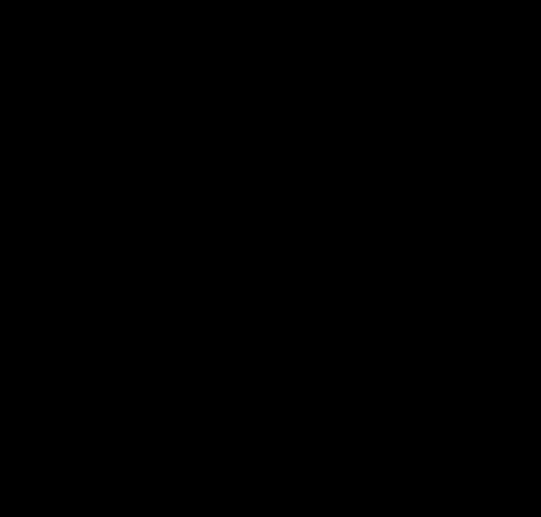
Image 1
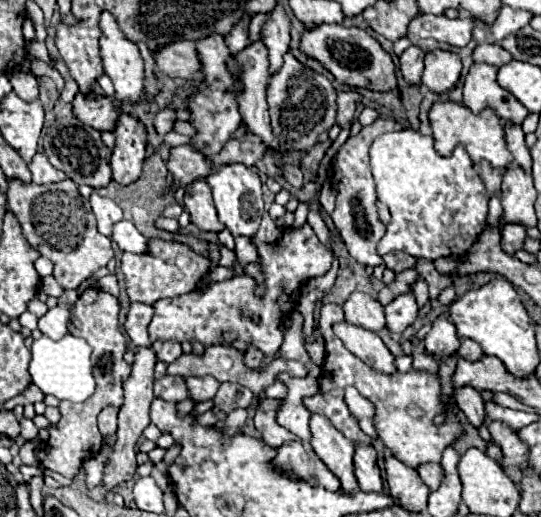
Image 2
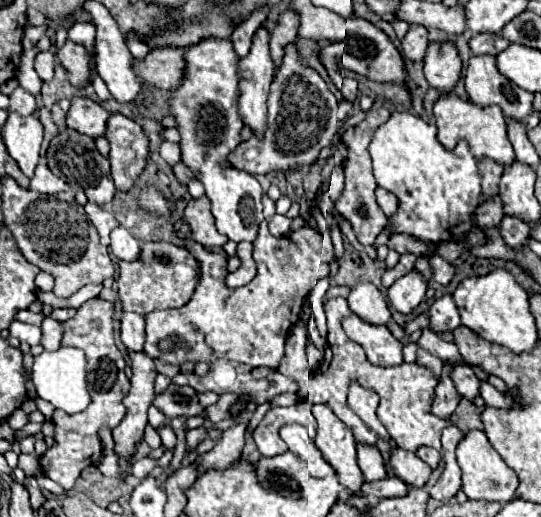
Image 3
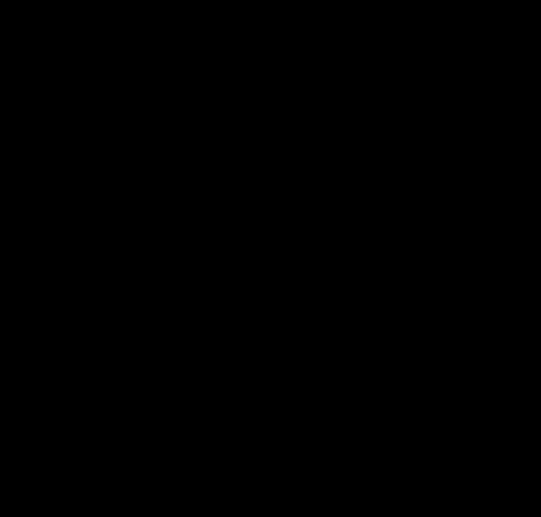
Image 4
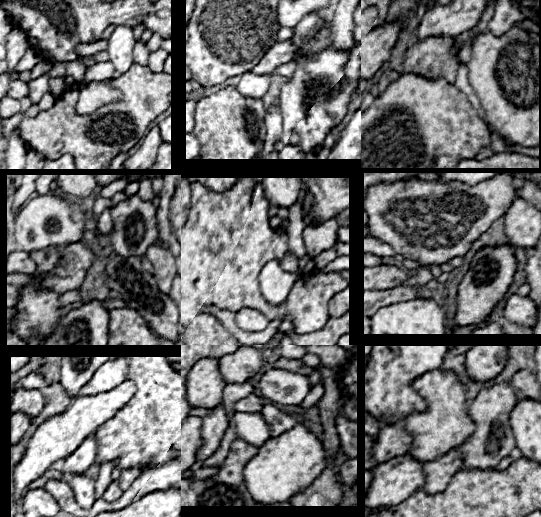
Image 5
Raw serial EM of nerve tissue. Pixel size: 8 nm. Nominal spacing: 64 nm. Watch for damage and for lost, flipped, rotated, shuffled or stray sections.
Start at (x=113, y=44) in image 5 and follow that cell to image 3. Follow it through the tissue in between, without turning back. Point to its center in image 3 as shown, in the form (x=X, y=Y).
(x=31, y=334)

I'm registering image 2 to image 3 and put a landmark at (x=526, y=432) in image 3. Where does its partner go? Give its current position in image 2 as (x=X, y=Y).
(x=525, y=444)

